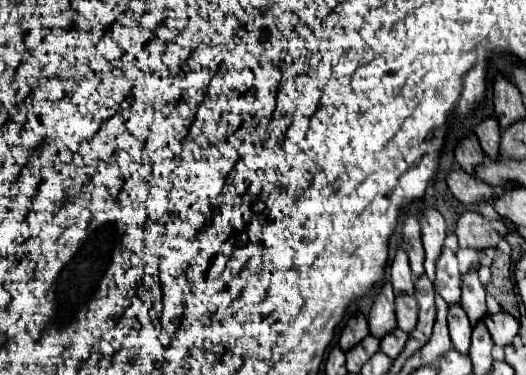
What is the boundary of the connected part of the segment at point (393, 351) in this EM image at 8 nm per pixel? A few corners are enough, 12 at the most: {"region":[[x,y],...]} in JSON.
{"region":[[394,329],[380,341],[380,351],[396,359],[408,335]]}

